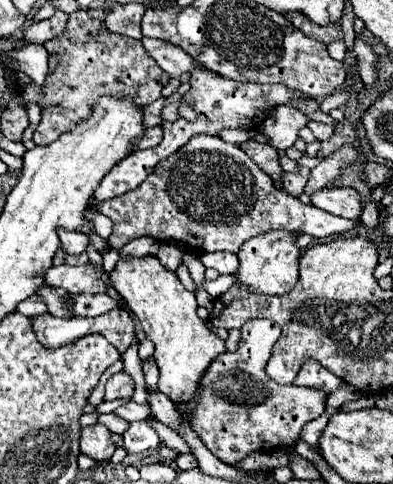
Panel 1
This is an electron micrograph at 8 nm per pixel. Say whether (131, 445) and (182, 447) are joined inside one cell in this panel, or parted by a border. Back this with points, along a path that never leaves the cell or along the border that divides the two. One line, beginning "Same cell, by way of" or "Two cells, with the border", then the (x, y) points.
Two cells, with the border (145, 420), (148, 421), (149, 425), (152, 425), (152, 428), (155, 429), (155, 431), (159, 435), (159, 440), (161, 441), (161, 443)

